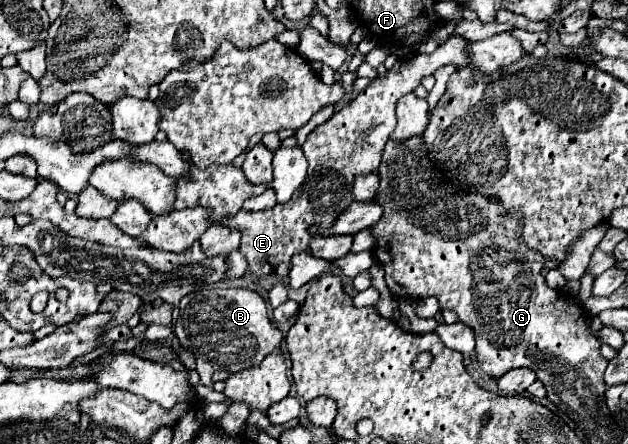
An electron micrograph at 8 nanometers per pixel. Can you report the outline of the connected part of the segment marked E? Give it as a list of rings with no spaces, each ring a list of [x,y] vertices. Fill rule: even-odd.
[[[450,38],[428,56],[410,54],[400,58],[384,78],[376,78],[364,92],[356,96],[356,100],[342,106],[322,126],[314,128],[308,134],[302,146],[302,152],[308,160],[308,178],[294,192],[292,200],[288,200],[286,204],[276,204],[270,210],[262,210],[262,212],[240,210],[230,218],[218,220],[220,226],[234,228],[242,234],[240,252],[248,260],[250,266],[248,270],[254,276],[264,278],[272,274],[278,264],[282,262],[290,264],[294,254],[306,252],[314,238],[322,238],[334,226],[336,218],[354,202],[352,196],[354,178],[370,172],[378,172],[384,146],[396,126],[394,108],[398,98],[412,92],[424,76],[434,74],[440,66],[466,64],[466,56],[462,54],[464,48],[466,42],[462,42],[460,38]],[[310,228],[316,228],[316,232],[312,234]]]

